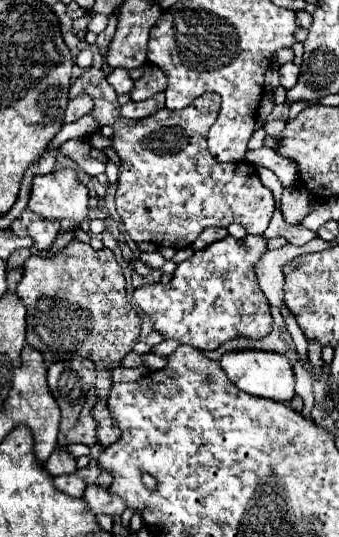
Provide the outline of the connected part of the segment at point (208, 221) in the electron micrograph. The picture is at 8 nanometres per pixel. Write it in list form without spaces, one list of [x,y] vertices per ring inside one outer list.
[[[87,68],[71,84],[69,100],[79,96],[81,92],[89,94],[95,100],[95,108],[91,114],[97,120],[97,124],[99,126],[111,124],[115,128],[113,148],[121,158],[115,206],[125,224],[127,234],[135,242],[153,242],[157,248],[171,246],[175,250],[181,250],[181,248],[191,246],[193,240],[197,240],[197,236],[205,228],[229,226],[231,222],[241,224],[249,234],[265,232],[265,228],[269,226],[269,220],[275,212],[275,198],[273,198],[273,192],[267,186],[263,186],[263,182],[259,180],[255,166],[249,162],[243,162],[243,160],[241,162],[217,162],[207,152],[207,132],[219,114],[221,96],[207,92],[179,112],[163,108],[145,120],[125,120],[119,112],[121,106],[117,102],[117,94],[113,92],[113,86],[105,80],[103,70]]]

